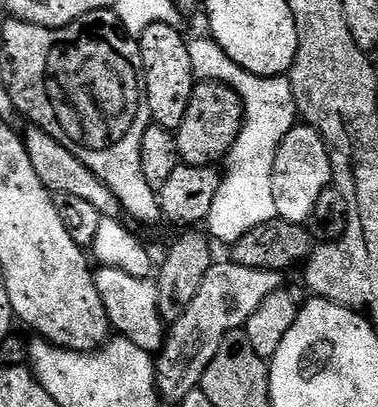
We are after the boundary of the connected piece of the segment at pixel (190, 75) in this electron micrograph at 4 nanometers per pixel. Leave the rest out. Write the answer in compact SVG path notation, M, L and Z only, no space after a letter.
M155 24L138 38L144 67L144 93L148 95L152 123L173 130L182 126L182 118L186 118L186 106L190 106L192 87L198 83L196 71L190 62L188 40L182 33L180 28Z

